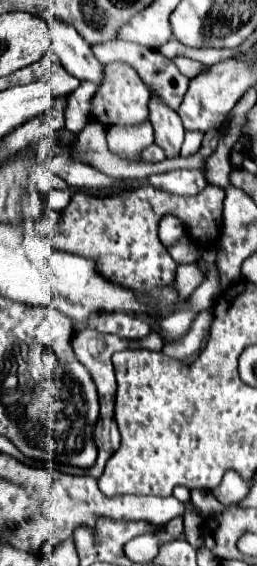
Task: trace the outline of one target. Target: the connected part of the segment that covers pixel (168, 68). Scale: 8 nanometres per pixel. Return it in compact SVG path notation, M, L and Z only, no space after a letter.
M117 41L117 43L105 43L105 45L93 45L93 53L101 59L101 63L113 63L113 61L123 61L127 65L131 65L139 77L145 81L145 85L149 87L151 95L157 95L159 99L163 99L165 105L169 105L171 109L177 109L181 105L181 99L187 91L189 79L185 75L179 73L179 69L175 67L175 63L171 59L167 59L165 55L157 55L157 59L153 59L153 49L145 47L145 45L137 45L131 41Z

